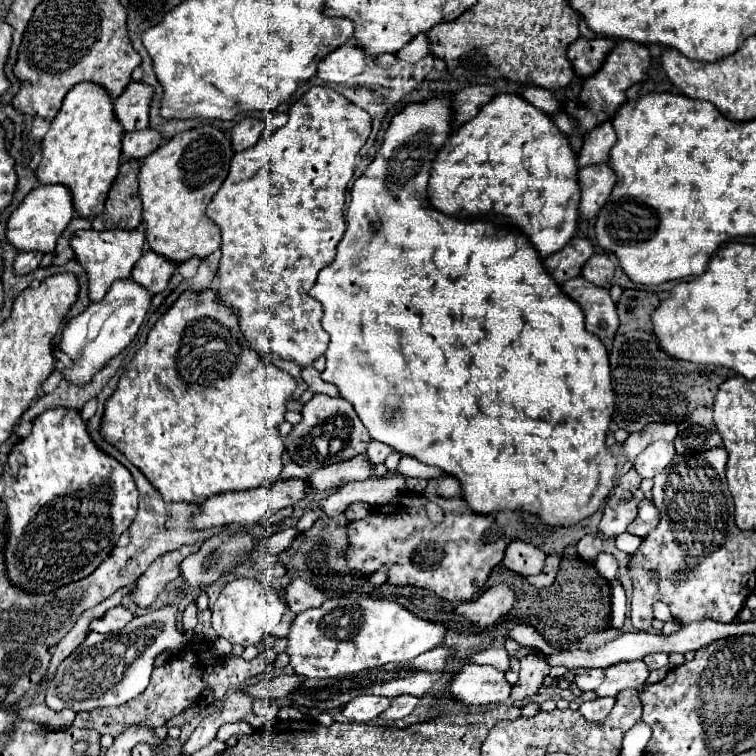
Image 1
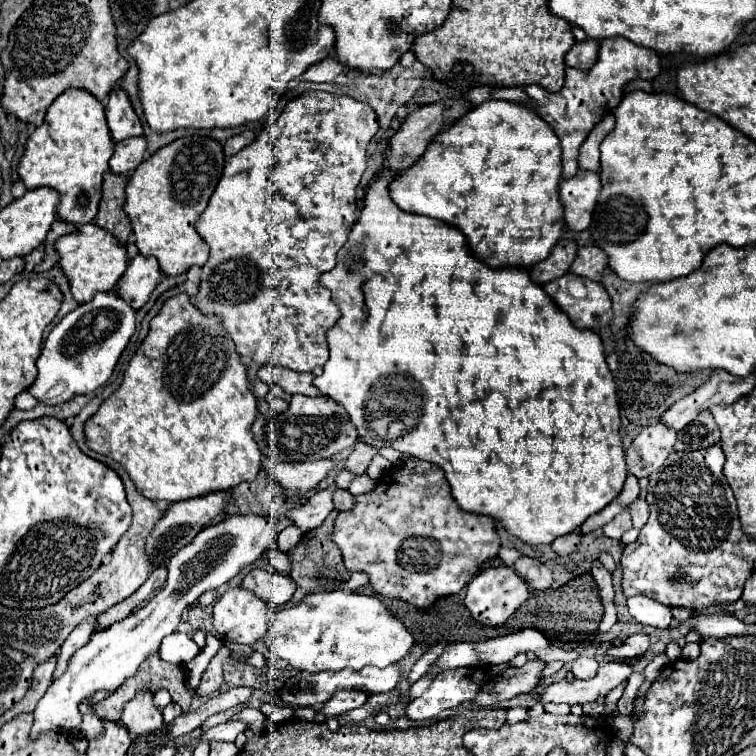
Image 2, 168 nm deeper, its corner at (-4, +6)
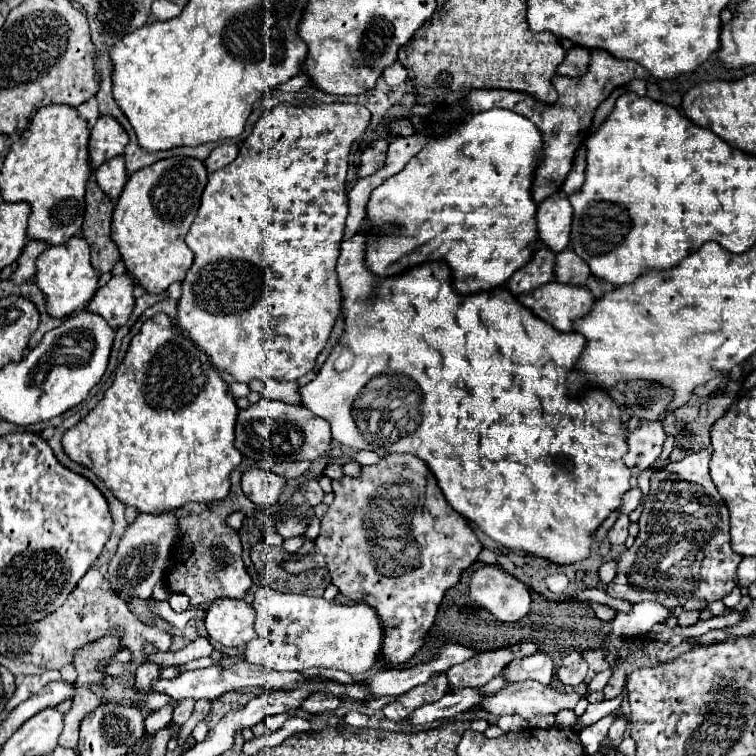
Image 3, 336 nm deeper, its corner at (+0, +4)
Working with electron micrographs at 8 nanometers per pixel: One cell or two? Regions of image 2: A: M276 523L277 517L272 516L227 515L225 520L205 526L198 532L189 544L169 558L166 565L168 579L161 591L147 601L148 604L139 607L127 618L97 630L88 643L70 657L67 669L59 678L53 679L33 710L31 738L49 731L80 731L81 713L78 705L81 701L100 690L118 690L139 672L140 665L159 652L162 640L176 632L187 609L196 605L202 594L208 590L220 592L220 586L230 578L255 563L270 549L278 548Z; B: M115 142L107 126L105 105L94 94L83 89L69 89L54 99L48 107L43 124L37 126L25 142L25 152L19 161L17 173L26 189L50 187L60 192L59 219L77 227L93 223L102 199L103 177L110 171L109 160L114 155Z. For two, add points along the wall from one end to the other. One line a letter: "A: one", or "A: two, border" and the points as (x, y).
A: one
B: one

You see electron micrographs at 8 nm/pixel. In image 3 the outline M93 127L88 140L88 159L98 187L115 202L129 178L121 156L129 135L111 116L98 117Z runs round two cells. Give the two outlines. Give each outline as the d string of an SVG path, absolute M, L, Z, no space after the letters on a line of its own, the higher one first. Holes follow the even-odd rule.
M111 116L98 117L88 140L88 159L93 172L115 156L121 156L129 138L124 128Z
M115 156L101 164L93 173L98 187L113 202L117 201L126 185L125 161L122 156Z

